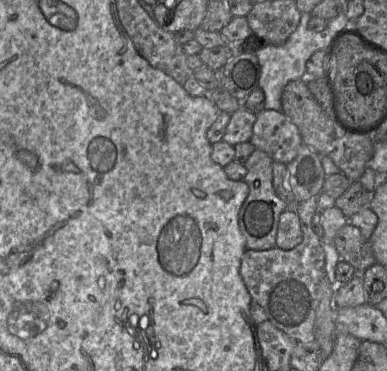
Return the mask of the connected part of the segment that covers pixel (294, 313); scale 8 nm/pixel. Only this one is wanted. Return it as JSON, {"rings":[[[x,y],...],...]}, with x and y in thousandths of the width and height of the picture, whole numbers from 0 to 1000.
{"rings":[[[819,528],[767,550],[762,571],[773,585],[783,633],[778,655],[747,674],[716,666],[693,674],[636,674],[620,714],[620,741],[651,811],[677,827],[690,846],[690,863],[767,922],[786,925],[814,916],[811,879],[822,827],[822,771],[829,752],[842,744],[835,652],[806,617],[806,590],[819,569]]]}

